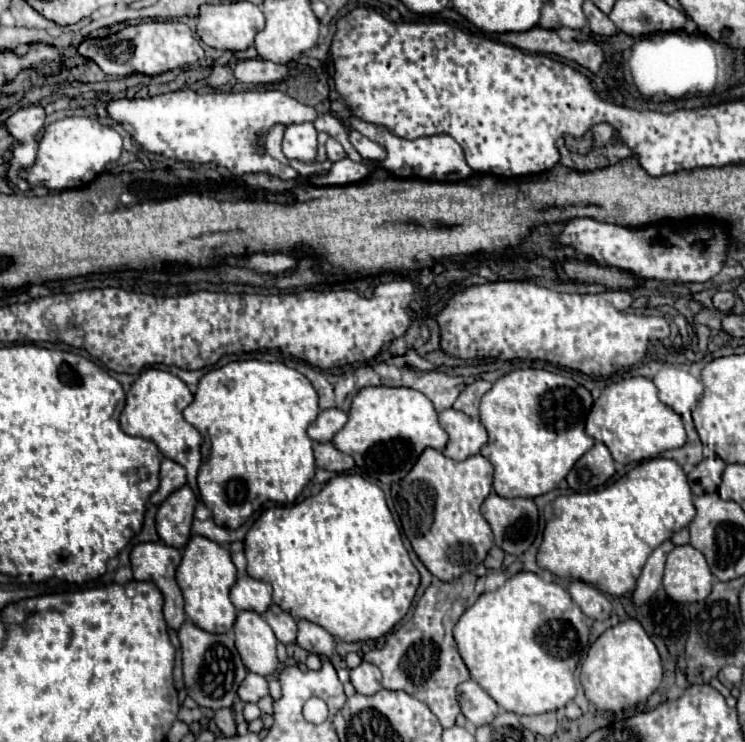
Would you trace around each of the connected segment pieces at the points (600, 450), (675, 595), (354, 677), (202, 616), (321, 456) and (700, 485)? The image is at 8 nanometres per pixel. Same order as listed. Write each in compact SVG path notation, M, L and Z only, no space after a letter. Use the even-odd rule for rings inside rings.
M595 442L595 446L585 452L567 474L567 482L577 492L589 492L597 486L605 484L615 474L615 464L611 452L603 442Z
M675 546L667 554L663 588L675 602L701 602L709 596L713 576L707 568L705 556L693 546Z
M361 662L355 670L351 670L351 684L363 696L371 696L381 690L381 672L369 662Z
M191 536L185 546L175 580L185 598L185 614L193 624L213 634L223 634L233 628L237 610L229 600L229 590L237 580L237 570L231 562L231 554L227 548L205 536Z
M325 442L325 444L315 444L313 446L313 454L315 454L315 464L317 468L323 468L323 470L331 470L331 472L347 472L355 466L353 458L339 452L331 442Z
M711 456L701 460L689 474L689 486L695 496L717 492L721 484L721 474L725 470L725 462L719 456Z

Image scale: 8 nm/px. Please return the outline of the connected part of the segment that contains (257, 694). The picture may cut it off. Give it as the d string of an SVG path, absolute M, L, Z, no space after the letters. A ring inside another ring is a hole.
M249 672L247 678L239 684L237 694L239 694L239 698L243 702L257 702L259 698L263 698L263 696L269 694L267 692L267 680L263 676L259 676L259 674Z

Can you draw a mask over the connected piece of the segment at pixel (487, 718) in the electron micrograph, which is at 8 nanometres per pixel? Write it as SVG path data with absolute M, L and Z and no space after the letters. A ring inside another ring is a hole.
M471 678L465 680L465 682L461 682L457 686L457 700L459 700L463 716L473 726L491 724L491 720L499 712L497 702L475 680L471 680Z

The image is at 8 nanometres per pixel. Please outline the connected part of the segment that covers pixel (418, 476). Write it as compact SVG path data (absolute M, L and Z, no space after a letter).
M425 448L411 472L401 480L403 498L409 504L409 526L405 528L405 534L421 558L421 562L427 566L427 570L437 576L439 580L455 580L463 572L473 572L477 564L481 564L493 546L493 534L487 524L487 520L481 516L481 504L491 492L491 480L493 480L493 466L489 460L485 460L481 454L469 456L461 462L455 462L447 456L443 456L439 450Z

